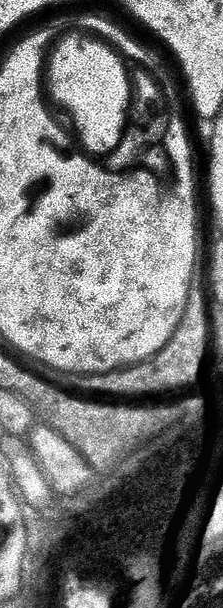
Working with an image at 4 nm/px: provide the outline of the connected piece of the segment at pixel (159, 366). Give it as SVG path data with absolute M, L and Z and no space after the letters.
M172 338L166 348L137 366L123 366L122 369L111 370L108 374L65 374L62 381L72 392L93 390L96 394L113 394L116 398L144 398L147 394L168 394L171 390L184 390L199 380L200 373L206 370L203 355L205 352L196 352L196 348L188 348L186 344L176 344Z

